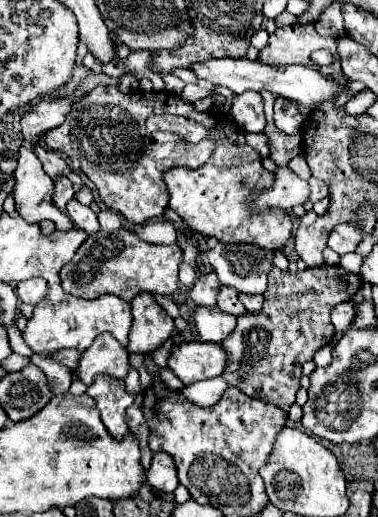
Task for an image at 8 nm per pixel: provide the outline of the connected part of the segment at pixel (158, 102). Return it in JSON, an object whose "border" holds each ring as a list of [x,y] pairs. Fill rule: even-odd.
{"border":[[[95,87],[91,93],[79,97],[77,103],[73,103],[73,109],[63,125],[45,133],[45,145],[51,151],[59,151],[71,159],[77,159],[79,169],[91,179],[101,201],[109,209],[125,215],[127,221],[141,225],[163,215],[167,209],[169,193],[163,181],[163,171],[179,163],[195,169],[203,165],[213,151],[211,141],[209,145],[195,145],[193,151],[189,149],[189,157],[185,153],[181,155],[181,149],[153,141],[147,141],[145,149],[139,151],[139,137],[145,135],[145,119],[149,115],[167,113],[193,117],[193,121],[205,127],[215,125],[215,117],[209,111],[197,111],[193,105],[183,103],[181,97],[169,95],[165,91],[121,93],[117,87]]]}

